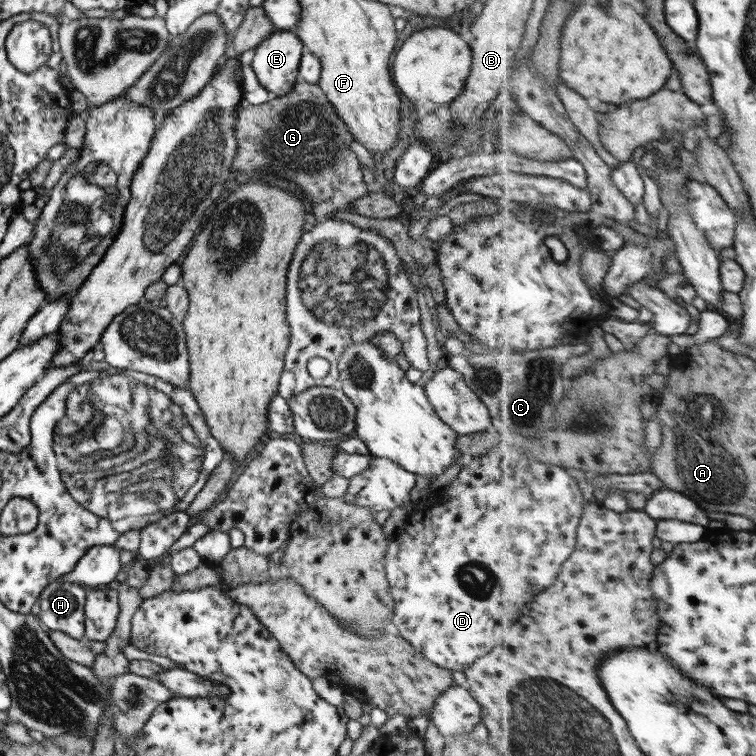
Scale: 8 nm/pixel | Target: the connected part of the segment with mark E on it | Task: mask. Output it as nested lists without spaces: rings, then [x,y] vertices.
[[[272,31],[252,49],[249,65],[259,84],[274,97],[279,97],[296,82],[303,49],[302,42],[293,31]]]

